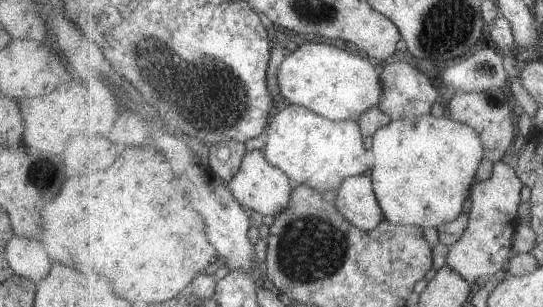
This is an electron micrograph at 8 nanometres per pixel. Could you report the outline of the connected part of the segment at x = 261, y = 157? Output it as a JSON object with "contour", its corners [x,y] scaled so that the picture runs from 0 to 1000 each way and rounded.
{"contour":[[[466,489],[457,495],[451,518],[446,524],[446,541],[440,560],[425,580],[420,596],[429,635],[462,687],[471,687],[483,704],[506,707],[516,697],[538,658],[538,622],[543,603],[538,583],[514,547],[501,541],[490,515],[484,489]]]}

